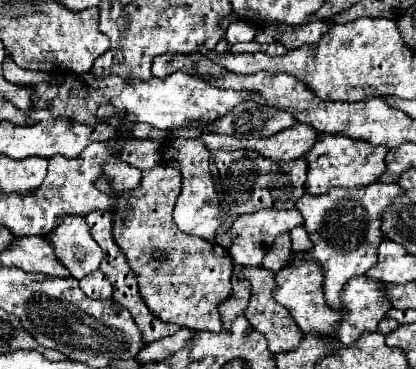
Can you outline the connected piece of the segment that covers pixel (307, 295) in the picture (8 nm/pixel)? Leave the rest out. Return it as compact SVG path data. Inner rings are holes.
M293 253L293 257L287 261L287 265L275 273L277 287L273 291L273 297L289 309L291 317L299 325L303 333L321 333L331 335L333 339L341 341L343 345L353 343L363 331L377 331L377 323L385 317L385 313L391 309L389 295L385 291L385 283L369 277L353 277L345 283L341 303L343 307L337 311L327 305L323 295L323 269L309 253Z

